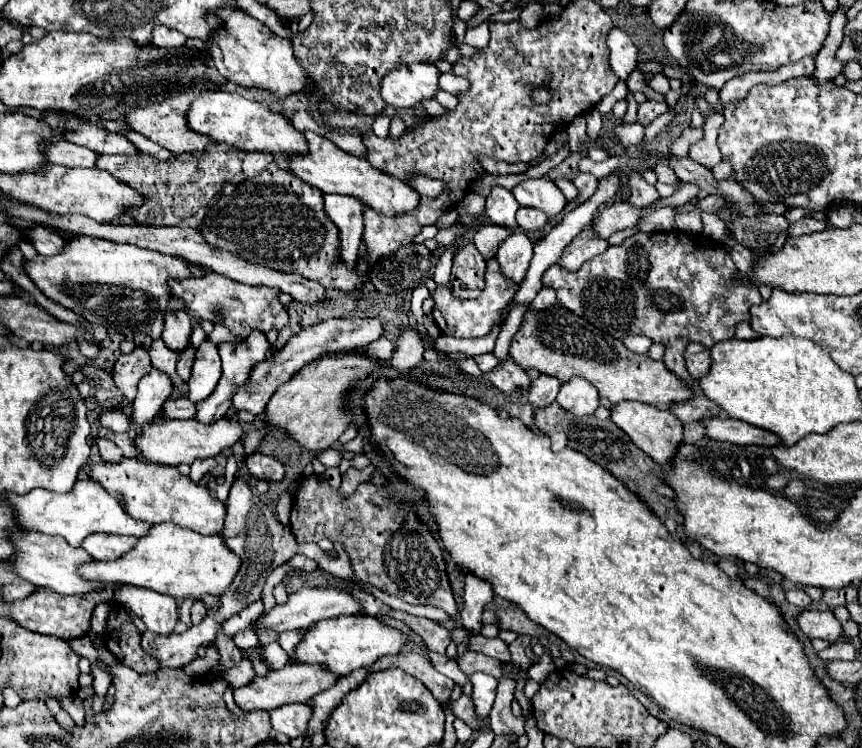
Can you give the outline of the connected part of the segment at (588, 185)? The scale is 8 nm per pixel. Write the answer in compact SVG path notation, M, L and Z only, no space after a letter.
M582 172L582 174L578 174L578 176L574 178L574 186L578 188L580 196L578 196L578 200L574 200L574 202L568 202L568 204L566 204L564 214L566 214L566 212L570 212L570 210L574 210L578 204L582 204L584 200L588 200L588 198L596 192L598 178L596 178L594 174L586 174L586 172Z

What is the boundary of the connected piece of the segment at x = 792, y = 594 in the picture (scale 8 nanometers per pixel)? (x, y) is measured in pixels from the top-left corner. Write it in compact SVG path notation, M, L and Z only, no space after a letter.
M788 590L788 592L786 592L786 598L788 598L792 604L800 606L800 608L806 608L806 606L812 604L810 596L808 596L804 590Z

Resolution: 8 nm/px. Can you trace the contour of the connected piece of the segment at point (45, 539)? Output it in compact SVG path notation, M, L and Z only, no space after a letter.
M24 530L24 532L14 534L14 544L18 548L18 554L14 558L16 572L22 578L34 582L36 586L50 588L58 594L88 594L88 592L102 590L102 588L112 588L116 592L124 586L124 584L108 586L104 582L88 582L86 578L80 578L80 566L94 562L94 558L82 546L80 548L68 546L68 542L64 542L64 538L60 538L60 536L48 536L48 534Z

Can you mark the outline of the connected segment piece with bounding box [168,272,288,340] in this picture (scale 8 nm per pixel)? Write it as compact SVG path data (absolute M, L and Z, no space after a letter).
M208 272L202 278L188 278L188 280L170 280L168 286L172 288L174 296L182 298L186 308L204 320L210 320L212 324L226 326L232 336L236 338L248 338L252 330L268 332L276 328L278 332L288 324L288 308L280 302L278 294L280 290L272 290L268 286L248 286L240 282L232 282L230 278L224 278L216 272Z

